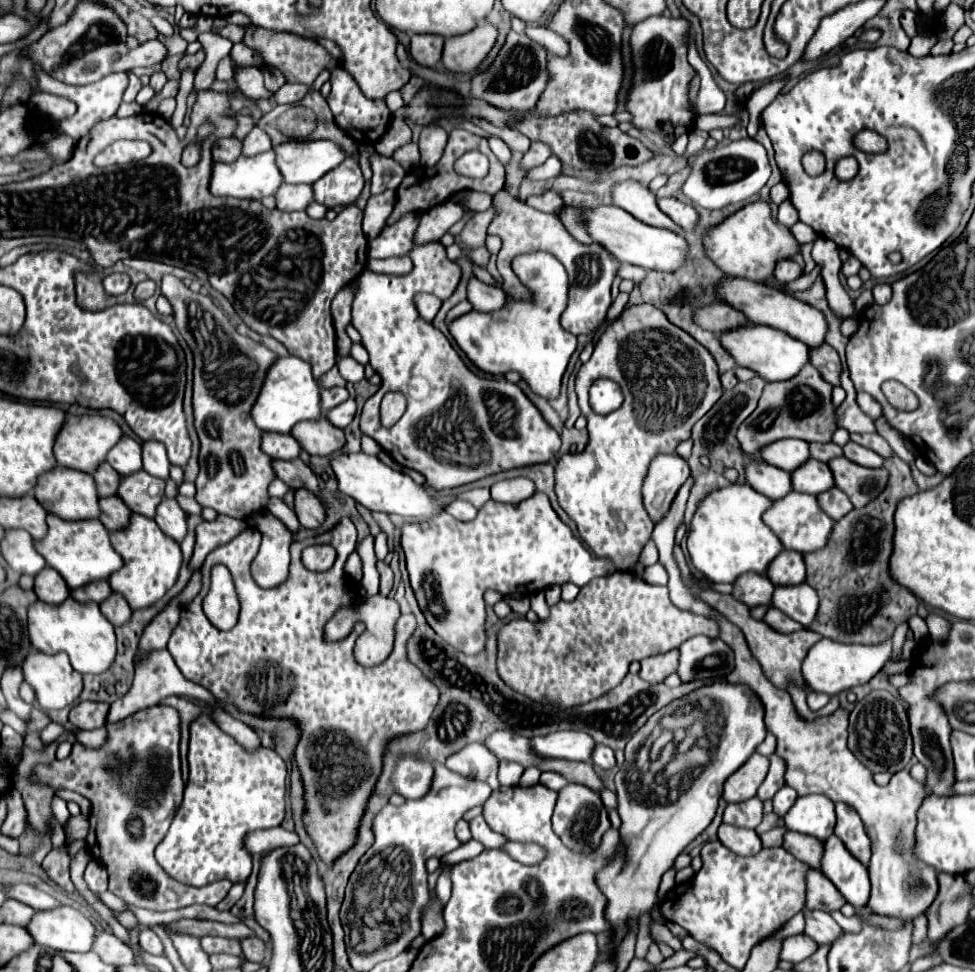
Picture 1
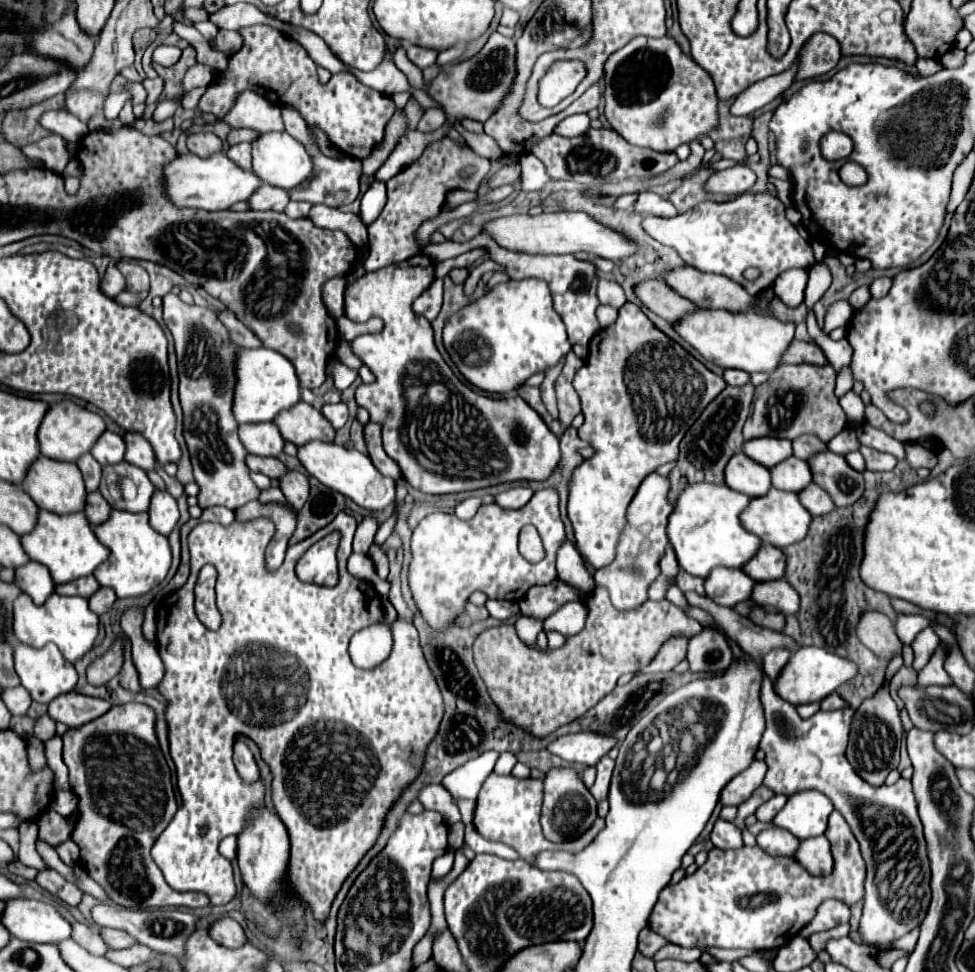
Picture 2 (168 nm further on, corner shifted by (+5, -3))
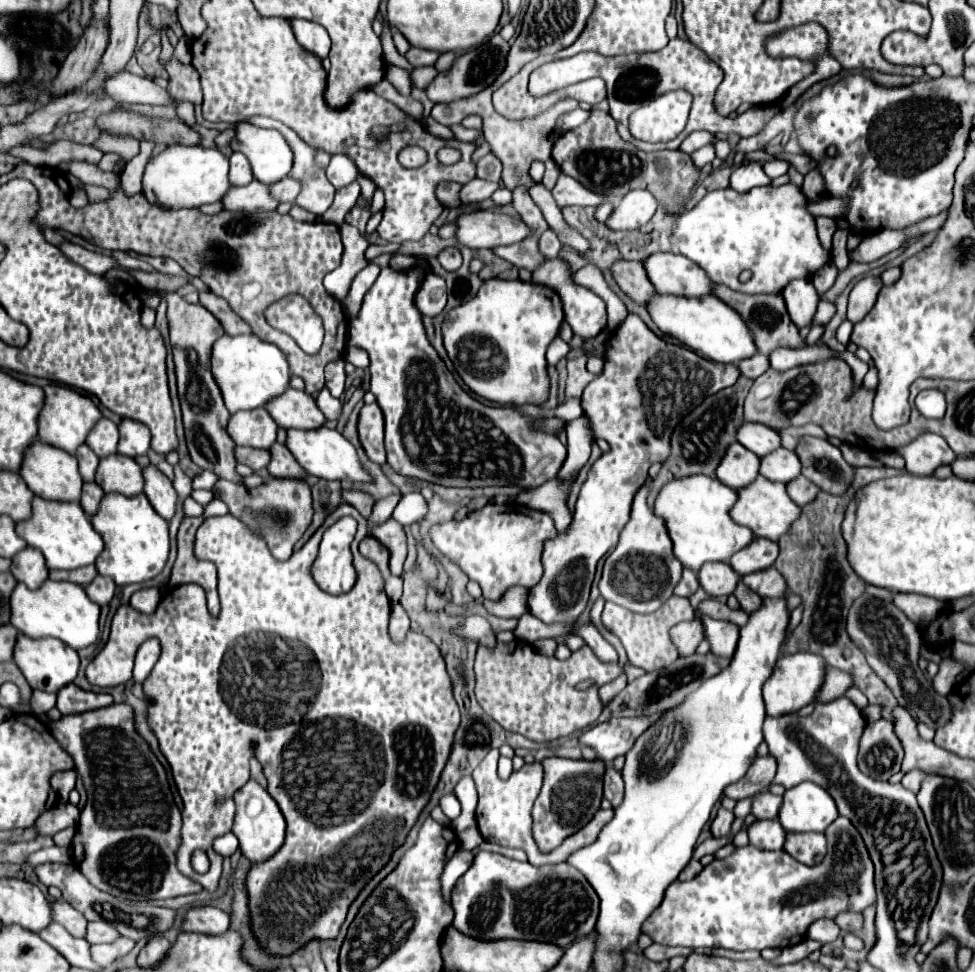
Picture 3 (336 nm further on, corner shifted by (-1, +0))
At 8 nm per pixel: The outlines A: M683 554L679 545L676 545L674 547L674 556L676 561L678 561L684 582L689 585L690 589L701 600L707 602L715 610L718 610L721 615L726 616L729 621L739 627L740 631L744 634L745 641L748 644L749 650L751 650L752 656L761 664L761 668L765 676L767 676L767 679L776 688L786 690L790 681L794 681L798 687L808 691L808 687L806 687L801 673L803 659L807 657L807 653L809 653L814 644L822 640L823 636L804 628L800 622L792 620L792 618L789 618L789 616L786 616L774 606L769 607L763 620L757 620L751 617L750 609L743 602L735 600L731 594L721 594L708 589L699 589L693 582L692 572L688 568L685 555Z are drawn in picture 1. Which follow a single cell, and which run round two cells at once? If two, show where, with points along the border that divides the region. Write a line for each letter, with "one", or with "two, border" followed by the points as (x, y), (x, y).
A: two, border (762, 621), (765, 621), (775, 630), (782, 632), (804, 628)

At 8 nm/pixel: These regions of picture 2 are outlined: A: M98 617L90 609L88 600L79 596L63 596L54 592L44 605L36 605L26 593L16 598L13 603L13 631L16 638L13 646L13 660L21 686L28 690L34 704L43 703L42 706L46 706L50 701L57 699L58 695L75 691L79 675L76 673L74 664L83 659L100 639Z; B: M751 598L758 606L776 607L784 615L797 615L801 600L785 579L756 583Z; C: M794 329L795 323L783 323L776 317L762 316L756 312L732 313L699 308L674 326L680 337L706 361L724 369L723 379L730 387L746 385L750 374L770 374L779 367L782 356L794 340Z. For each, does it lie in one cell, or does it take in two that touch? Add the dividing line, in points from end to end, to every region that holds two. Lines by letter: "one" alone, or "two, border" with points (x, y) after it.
A: two, border (16, 641), (24, 642), (36, 648), (48, 642), (53, 642), (61, 654), (73, 664)
B: one
C: two, border (724, 370), (726, 368), (740, 368), (749, 374)

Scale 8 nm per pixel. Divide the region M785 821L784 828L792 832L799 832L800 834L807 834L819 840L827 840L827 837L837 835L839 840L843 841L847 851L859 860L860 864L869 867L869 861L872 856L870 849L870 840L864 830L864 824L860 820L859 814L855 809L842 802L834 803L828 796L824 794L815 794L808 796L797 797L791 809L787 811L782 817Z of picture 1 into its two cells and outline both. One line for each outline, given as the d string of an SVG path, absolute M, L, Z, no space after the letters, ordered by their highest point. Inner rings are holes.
M824 794L797 797L791 809L782 817L784 828L807 834L819 840L834 835L836 825L835 803Z
M842 802L835 803L836 825L834 835L843 841L847 851L859 860L860 864L869 867L872 856L870 840L864 830L864 824L860 820L855 809Z

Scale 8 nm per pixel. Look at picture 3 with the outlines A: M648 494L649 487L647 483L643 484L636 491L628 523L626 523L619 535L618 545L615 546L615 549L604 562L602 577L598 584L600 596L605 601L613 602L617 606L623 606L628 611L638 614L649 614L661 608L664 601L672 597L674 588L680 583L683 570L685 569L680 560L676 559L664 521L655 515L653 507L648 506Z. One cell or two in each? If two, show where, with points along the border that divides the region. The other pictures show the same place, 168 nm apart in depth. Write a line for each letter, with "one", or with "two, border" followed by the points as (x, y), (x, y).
A: one

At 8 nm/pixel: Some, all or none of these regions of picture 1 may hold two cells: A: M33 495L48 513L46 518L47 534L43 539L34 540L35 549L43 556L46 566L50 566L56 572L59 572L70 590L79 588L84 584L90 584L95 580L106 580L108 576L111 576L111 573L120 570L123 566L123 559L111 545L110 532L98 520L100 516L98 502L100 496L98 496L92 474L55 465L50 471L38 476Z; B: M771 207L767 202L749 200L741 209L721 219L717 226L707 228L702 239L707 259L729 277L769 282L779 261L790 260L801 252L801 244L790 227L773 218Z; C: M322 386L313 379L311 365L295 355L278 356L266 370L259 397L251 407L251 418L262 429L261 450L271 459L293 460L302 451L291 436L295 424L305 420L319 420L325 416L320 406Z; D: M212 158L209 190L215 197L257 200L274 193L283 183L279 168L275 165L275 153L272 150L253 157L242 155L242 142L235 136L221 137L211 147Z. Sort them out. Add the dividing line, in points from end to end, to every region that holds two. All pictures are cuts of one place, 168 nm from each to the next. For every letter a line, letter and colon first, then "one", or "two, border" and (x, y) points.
A: two, border (48, 513), (50, 512), (67, 520), (97, 518)
B: one
C: two, border (262, 431), (276, 432), (289, 433)
D: two, border (242, 155), (229, 162), (214, 161)

